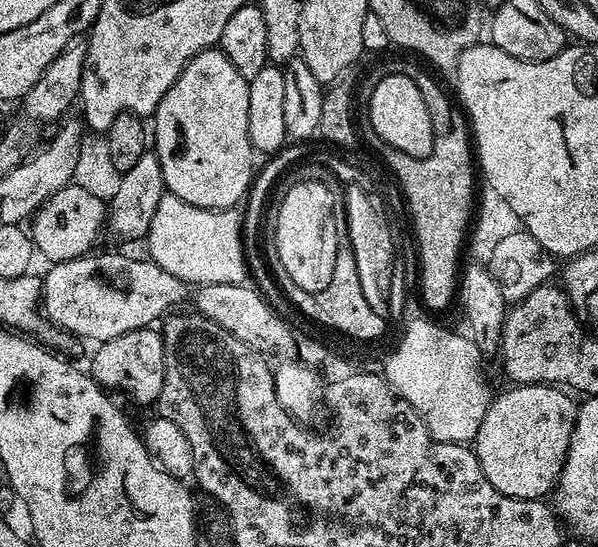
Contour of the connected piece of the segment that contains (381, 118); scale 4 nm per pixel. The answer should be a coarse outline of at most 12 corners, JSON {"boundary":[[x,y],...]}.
{"boundary":[[391,72],[368,98],[371,133],[430,156],[437,133],[417,85]]}

